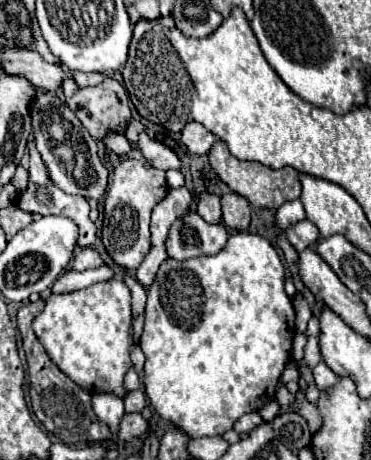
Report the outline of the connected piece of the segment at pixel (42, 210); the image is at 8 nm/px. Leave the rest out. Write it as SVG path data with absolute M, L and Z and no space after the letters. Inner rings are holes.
M28 143L30 147L30 183L28 189L18 197L18 207L30 213L38 213L38 215L60 215L60 217L68 217L78 225L78 247L90 247L96 241L96 225L90 221L90 207L88 201L80 195L66 195L64 191L60 191L50 179L48 179L48 171L44 167L44 161L40 159L34 143Z

